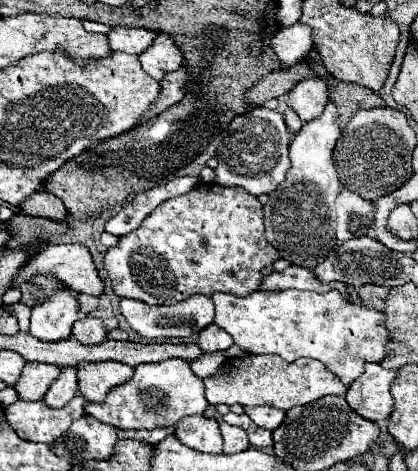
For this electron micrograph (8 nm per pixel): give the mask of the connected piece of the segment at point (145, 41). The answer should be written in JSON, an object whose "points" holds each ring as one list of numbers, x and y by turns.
{"points":[[111,28,107,34,109,38,109,48,111,50,121,50,127,54,141,54,151,46,157,34,151,34,151,30,139,30,139,28]]}

